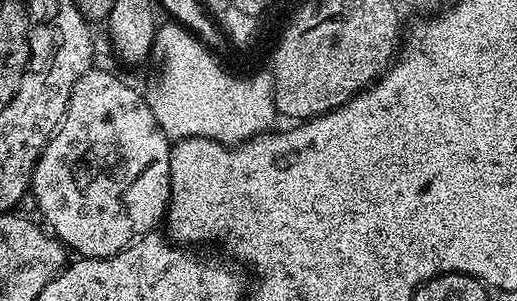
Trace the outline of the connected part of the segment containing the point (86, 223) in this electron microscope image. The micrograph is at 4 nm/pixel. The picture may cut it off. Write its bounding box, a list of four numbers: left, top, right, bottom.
[30,68,171,258]

